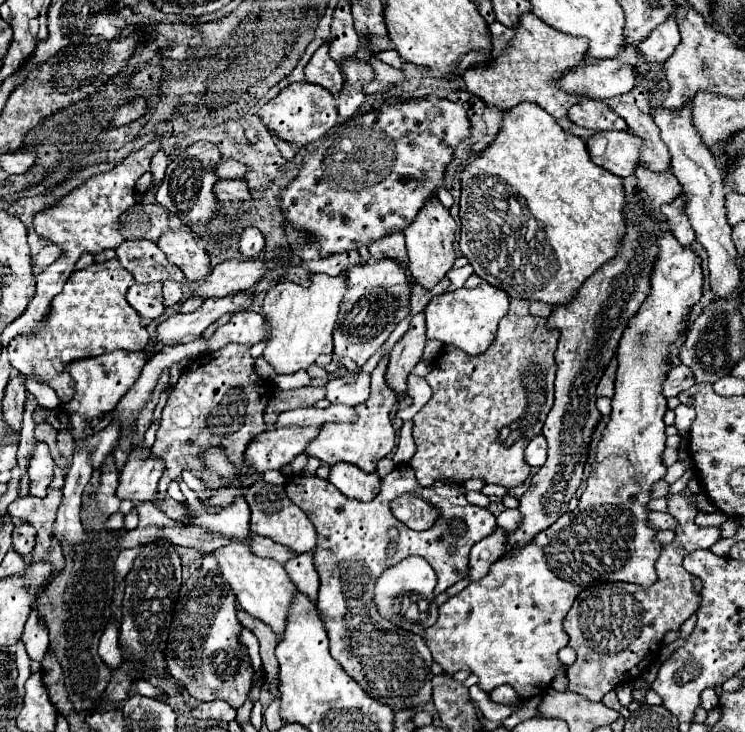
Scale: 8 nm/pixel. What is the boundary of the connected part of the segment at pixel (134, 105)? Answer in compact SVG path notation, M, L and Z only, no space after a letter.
M139 97L137 101L131 101L131 103L117 105L117 109L115 109L115 113L113 113L113 119L109 121L109 127L121 127L121 125L127 125L127 123L139 119L141 115L145 115L147 111L149 111L149 107L147 107L145 97Z

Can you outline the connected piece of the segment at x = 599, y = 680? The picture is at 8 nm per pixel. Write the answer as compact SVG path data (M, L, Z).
M683 491L683 493L677 493L667 499L667 511L671 513L671 517L677 519L677 527L673 529L675 539L673 539L673 543L669 543L661 549L661 555L655 563L659 581L651 589L639 589L637 585L631 585L631 583L603 583L599 587L581 591L579 597L575 599L575 605L569 609L567 617L563 621L565 633L569 635L569 647L573 647L577 653L577 661L567 669L569 691L579 693L591 701L601 701L603 695L609 693L611 689L615 689L617 685L635 681L641 675L641 671L657 657L665 633L677 631L693 613L697 613L697 609L701 605L701 595L695 593L693 583L691 583L691 573L687 573L683 569L683 559L685 559L685 555L697 551L697 549L709 549L715 541L721 539L721 535L719 535L719 527L697 527L695 525L693 519L699 510L693 503L693 495Z

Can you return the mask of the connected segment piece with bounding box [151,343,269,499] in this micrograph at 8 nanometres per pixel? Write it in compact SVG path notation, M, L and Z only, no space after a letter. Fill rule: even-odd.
M229 343L215 353L205 353L203 357L193 359L181 373L163 409L157 439L151 449L153 457L159 457L165 461L165 471L157 487L159 499L167 499L169 483L181 477L183 471L191 471L195 477L199 477L209 497L215 491L231 485L231 481L219 477L217 473L209 473L203 467L201 453L209 447L223 449L223 453L235 467L235 477L251 473L243 453L251 443L251 439L255 439L259 433L265 431L263 413L269 401L269 391L267 387L261 385L261 379L253 369L255 361L249 349L251 349L249 345Z

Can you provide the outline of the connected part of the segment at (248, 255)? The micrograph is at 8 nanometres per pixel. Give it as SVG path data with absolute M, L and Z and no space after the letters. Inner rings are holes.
M245 227L243 233L239 235L239 243L237 243L237 251L245 257L245 259L255 259L261 255L265 247L265 237L257 227Z

